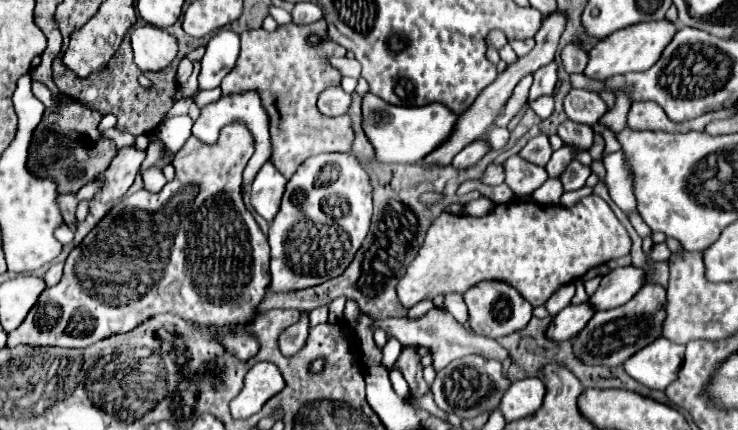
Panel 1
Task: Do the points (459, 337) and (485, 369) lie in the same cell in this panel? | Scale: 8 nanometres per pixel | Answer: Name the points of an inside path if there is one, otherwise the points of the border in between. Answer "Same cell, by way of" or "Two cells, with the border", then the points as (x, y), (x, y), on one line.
Two cells, with the border (437, 371), (445, 368), (458, 358), (472, 354), (483, 356), (486, 360), (498, 360), (498, 362), (502, 363)

